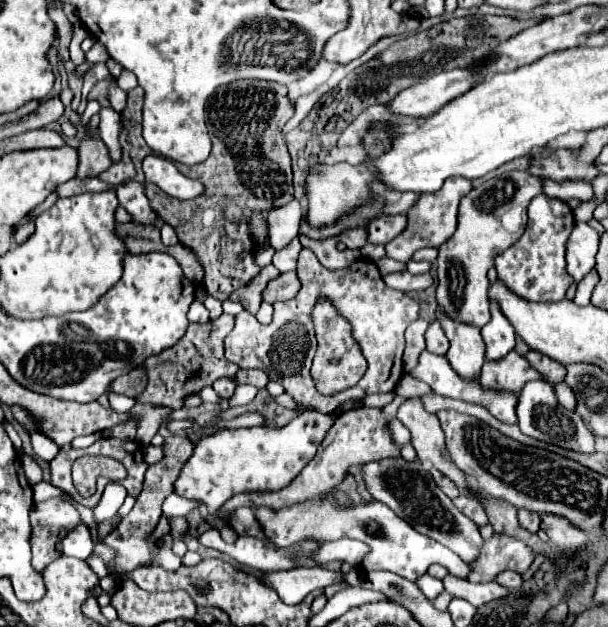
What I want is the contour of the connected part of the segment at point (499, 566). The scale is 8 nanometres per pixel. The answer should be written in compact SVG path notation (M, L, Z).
M494 532L490 540L484 540L478 558L470 564L470 582L490 582L498 572L514 570L524 572L534 562L534 550L526 546L524 540L510 538L506 534Z

